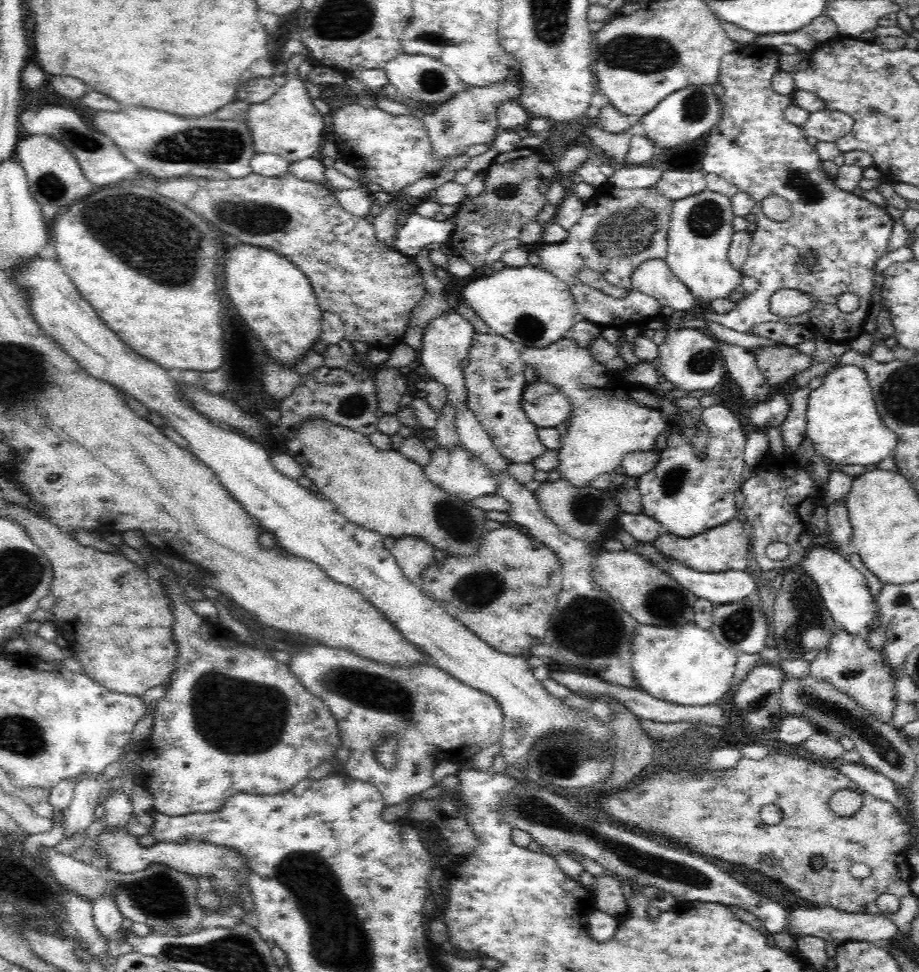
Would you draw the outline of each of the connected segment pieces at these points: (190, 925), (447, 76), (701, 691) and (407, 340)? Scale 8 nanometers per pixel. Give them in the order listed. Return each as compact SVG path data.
M46 843L45 852L39 856L51 870L56 880L68 889L80 893L93 903L104 893L116 899L116 907L124 918L148 925L151 932L158 929L162 935L183 935L201 929L206 909L198 904L198 879L192 875L174 870L168 866L151 864L147 869L132 874L124 874L108 867L86 864L74 857L66 856Z
M400 54L385 65L385 72L389 83L396 86L396 90L402 96L424 104L442 104L463 92L465 84L451 67L444 65L438 59L424 55Z
M695 622L673 627L639 623L632 639L632 671L639 688L658 700L681 705L704 706L720 700L732 686L737 656L738 652L720 644L711 630Z
M421 248L414 256L413 261L420 267L426 287L424 298L416 304L408 320L408 329L404 332L402 342L418 351L423 342L426 326L430 320L442 316L450 310L450 304L444 297L444 284L435 275L435 266L430 260L430 249Z

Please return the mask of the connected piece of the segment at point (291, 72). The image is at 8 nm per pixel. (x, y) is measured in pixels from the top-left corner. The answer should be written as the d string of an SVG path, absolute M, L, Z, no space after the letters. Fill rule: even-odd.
M301 54L292 55L286 62L284 76L286 84L278 87L276 94L268 100L252 104L245 114L246 125L252 131L254 150L260 154L276 154L288 162L296 162L314 156L323 146L324 120L323 116L313 106L312 98L306 89L307 82L300 80L298 66L306 60Z

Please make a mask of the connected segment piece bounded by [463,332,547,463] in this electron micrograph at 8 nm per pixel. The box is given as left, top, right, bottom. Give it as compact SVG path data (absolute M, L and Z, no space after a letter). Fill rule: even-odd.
M495 333L476 334L468 350L469 364L463 368L466 379L466 405L484 425L496 448L512 463L531 462L546 452L538 436L539 426L532 423L522 408L522 394L528 383L524 377L522 346Z

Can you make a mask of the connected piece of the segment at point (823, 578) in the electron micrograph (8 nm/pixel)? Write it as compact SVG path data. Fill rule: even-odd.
M830 545L809 549L800 566L803 566L804 573L817 584L818 591L828 612L832 613L835 624L854 636L869 631L877 621L878 607L864 575L848 560L844 560Z

